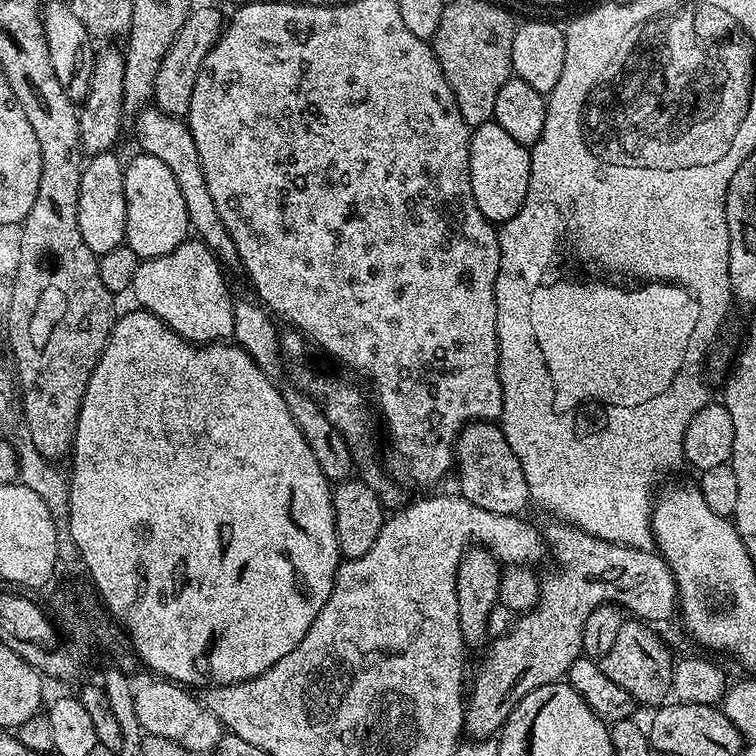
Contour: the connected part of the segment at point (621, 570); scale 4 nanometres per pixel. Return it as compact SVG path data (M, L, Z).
M552 522L548 529L543 529L542 536L550 553L550 560L552 556L553 562L556 563L556 569L543 574L536 606L529 612L517 615L509 631L504 636L493 639L483 649L484 657L476 668L476 677L473 680L471 677L464 709L463 731L472 735L469 737L473 741L495 737L508 721L514 706L518 706L518 702L522 702L526 694L538 690L538 686L555 684L567 677L570 666L574 661L581 659L580 635L586 618L590 618L590 610L603 604L618 604L625 613L631 614L641 622L668 620L677 615L678 593L674 576L663 556L655 551L606 542L578 530L573 524L563 522Z

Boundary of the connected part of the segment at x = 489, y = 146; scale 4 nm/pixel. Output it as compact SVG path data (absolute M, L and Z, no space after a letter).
M493 119L471 129L468 141L470 142L470 186L474 190L474 202L478 202L478 210L482 210L482 214L487 220L492 221L493 225L504 225L507 220L518 214L526 198L526 190L530 186L531 151L525 145L514 142L514 138L510 138L510 134L506 134L506 130L502 130L502 126L498 126Z

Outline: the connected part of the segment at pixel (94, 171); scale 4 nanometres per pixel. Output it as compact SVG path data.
M115 151L103 152L91 157L84 165L78 194L78 230L82 230L82 242L90 246L97 257L125 243L126 194L124 193L124 164Z

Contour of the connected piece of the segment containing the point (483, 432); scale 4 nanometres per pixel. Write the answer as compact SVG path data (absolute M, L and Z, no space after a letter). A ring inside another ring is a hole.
M477 422L468 424L456 437L454 449L454 476L460 479L459 495L465 496L474 506L482 510L490 510L495 516L520 516L523 508L530 504L526 474L522 474L522 466L518 458L514 458L514 450L510 450L510 442L506 442L503 430L496 422Z

